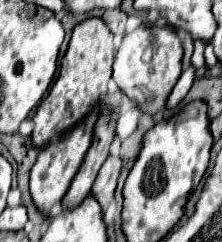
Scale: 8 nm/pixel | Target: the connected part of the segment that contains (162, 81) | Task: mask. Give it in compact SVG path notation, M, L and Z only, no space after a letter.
M139 24L133 32L125 34L121 40L113 64L113 82L123 90L123 94L131 102L139 104L145 112L155 114L165 106L169 92L173 90L175 82L181 76L181 58L183 46L177 30L173 30L167 24L165 26Z

